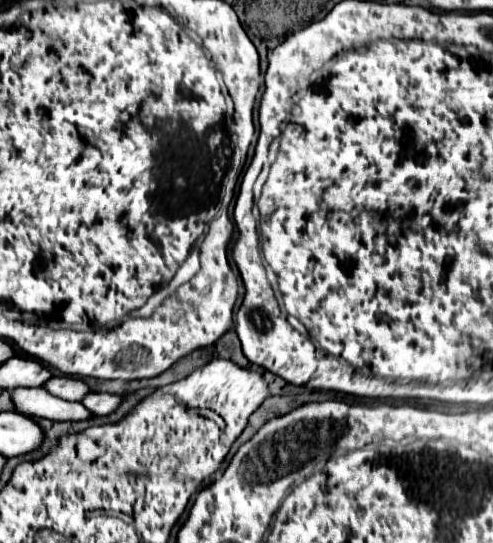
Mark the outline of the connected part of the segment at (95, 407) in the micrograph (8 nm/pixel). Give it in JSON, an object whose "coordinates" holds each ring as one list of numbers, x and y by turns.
{"coordinates":[[90,392,80,400,82,406,86,406,94,416,104,416,110,414,118,408,120,396,116,394,102,394,102,392]]}

